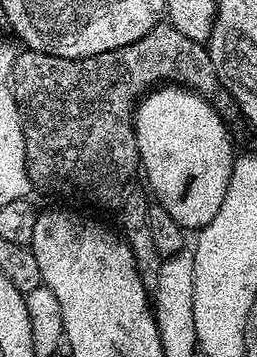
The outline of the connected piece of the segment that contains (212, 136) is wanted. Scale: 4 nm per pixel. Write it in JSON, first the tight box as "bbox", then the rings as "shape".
{"bbox":[131,100,231,232],"shape":[[[150,100],[138,101],[137,105],[133,107],[133,112],[131,115],[131,121],[133,123],[133,139],[135,140],[135,144],[137,145],[137,156],[139,159],[140,169],[143,171],[143,178],[145,174],[146,180],[149,181],[150,187],[148,186],[148,189],[151,191],[151,194],[152,194],[151,189],[153,189],[153,194],[155,197],[157,197],[157,198],[154,198],[156,205],[161,206],[167,212],[167,216],[171,216],[171,220],[175,220],[175,224],[179,224],[181,227],[183,227],[183,229],[185,229],[185,231],[197,232],[201,230],[203,226],[211,223],[211,220],[214,219],[215,214],[219,210],[219,206],[221,202],[221,195],[227,192],[228,180],[230,176],[230,167],[231,167],[231,155],[229,156],[229,130],[227,127],[225,127],[224,120],[221,119],[219,115],[217,115],[217,113],[219,113],[218,109],[210,101],[207,101],[207,100],[193,100],[197,102],[149,102],[149,101]]]}

